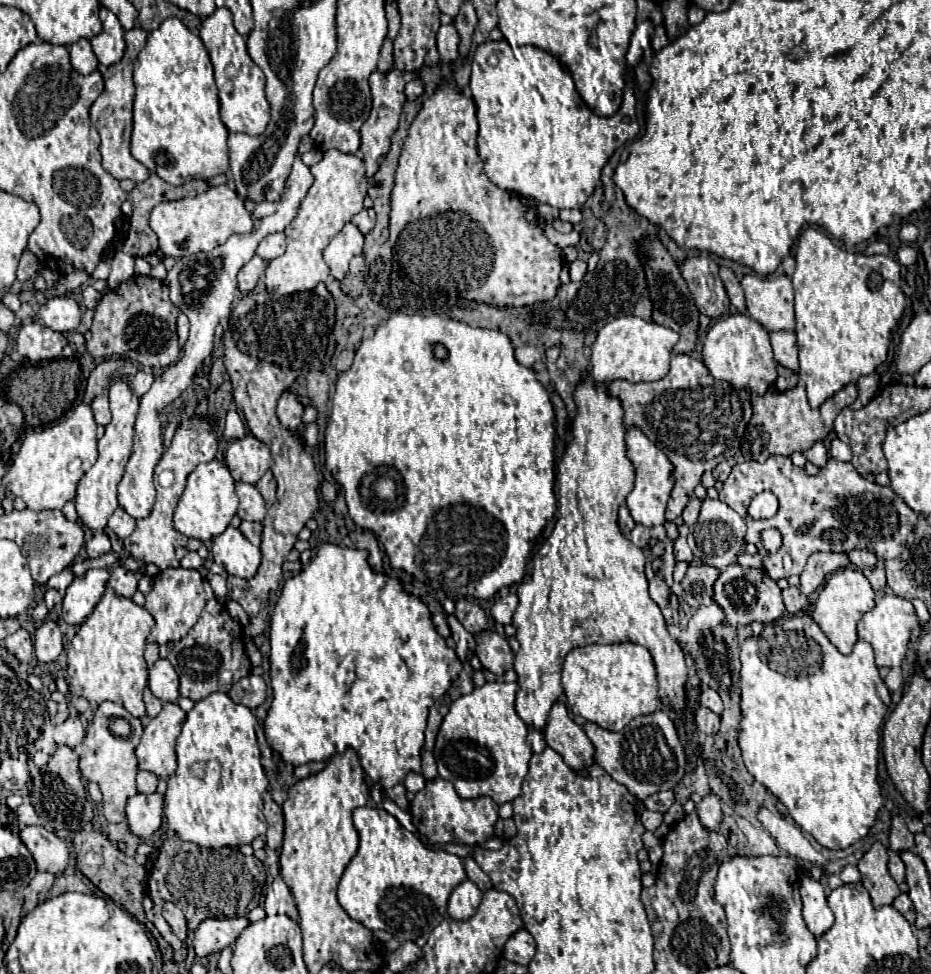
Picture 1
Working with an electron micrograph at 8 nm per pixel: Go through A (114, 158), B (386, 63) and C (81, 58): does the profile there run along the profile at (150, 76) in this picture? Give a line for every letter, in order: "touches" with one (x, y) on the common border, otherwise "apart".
A: touches (132, 109)
B: apart
C: apart

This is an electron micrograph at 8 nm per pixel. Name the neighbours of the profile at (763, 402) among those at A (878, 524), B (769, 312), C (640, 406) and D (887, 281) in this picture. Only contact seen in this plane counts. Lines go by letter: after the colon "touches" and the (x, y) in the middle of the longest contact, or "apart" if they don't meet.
A: touches (769, 456)
B: apart
C: touches (747, 424)
D: touches (826, 399)

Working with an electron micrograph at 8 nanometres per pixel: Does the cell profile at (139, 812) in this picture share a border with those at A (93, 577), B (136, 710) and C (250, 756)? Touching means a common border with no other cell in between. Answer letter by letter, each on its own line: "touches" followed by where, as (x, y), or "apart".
A: apart
B: apart
C: touches (163, 805)

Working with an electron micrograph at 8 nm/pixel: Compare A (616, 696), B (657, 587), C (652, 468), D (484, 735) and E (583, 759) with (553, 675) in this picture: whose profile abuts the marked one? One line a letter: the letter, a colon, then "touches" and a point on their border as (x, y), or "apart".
A: touches (611, 644)
B: touches (650, 596)
C: touches (632, 464)
D: touches (516, 709)
E: touches (548, 713)

